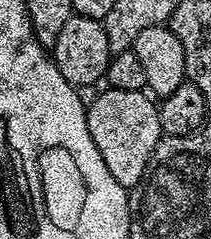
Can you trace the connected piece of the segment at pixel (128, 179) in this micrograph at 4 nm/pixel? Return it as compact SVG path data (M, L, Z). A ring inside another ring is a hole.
M105 88L87 106L87 128L91 132L91 140L95 140L95 148L99 148L103 164L107 164L107 172L111 172L111 176L115 176L115 180L119 180L119 184L126 188L140 184L150 169L163 138L159 106L152 100L154 101L148 93L139 90Z

